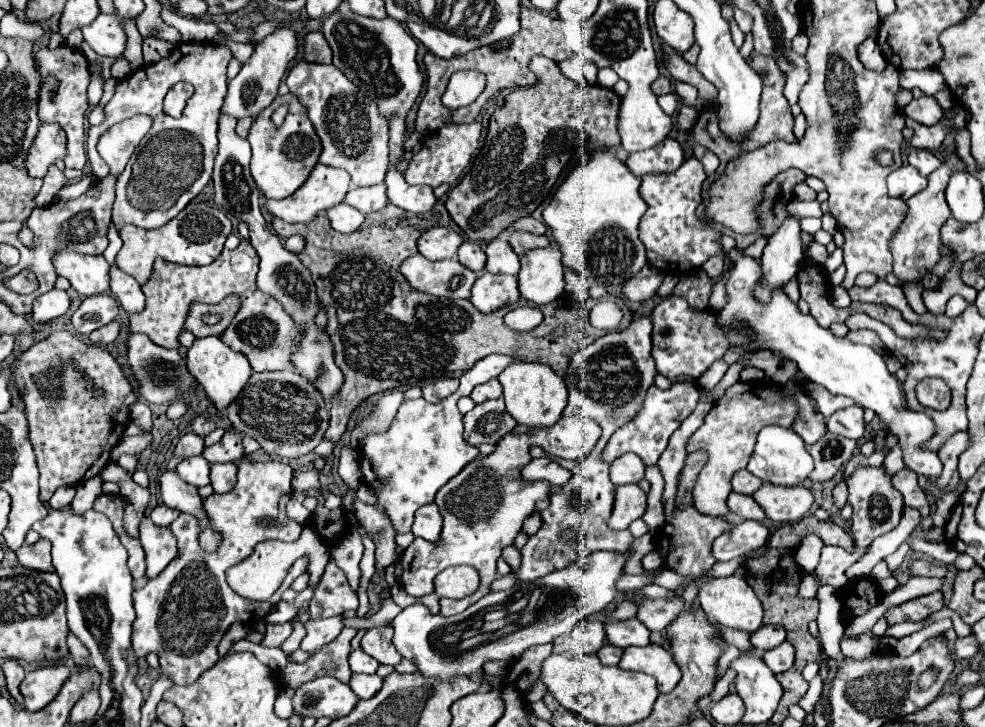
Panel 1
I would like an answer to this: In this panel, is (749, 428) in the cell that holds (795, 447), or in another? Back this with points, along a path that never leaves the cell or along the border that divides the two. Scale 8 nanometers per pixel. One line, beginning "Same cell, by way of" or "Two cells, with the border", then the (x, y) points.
Two cells, with the border (746, 469), (751, 454), (753, 453), (755, 447), (757, 436), (765, 426), (780, 424), (783, 428), (792, 427)

